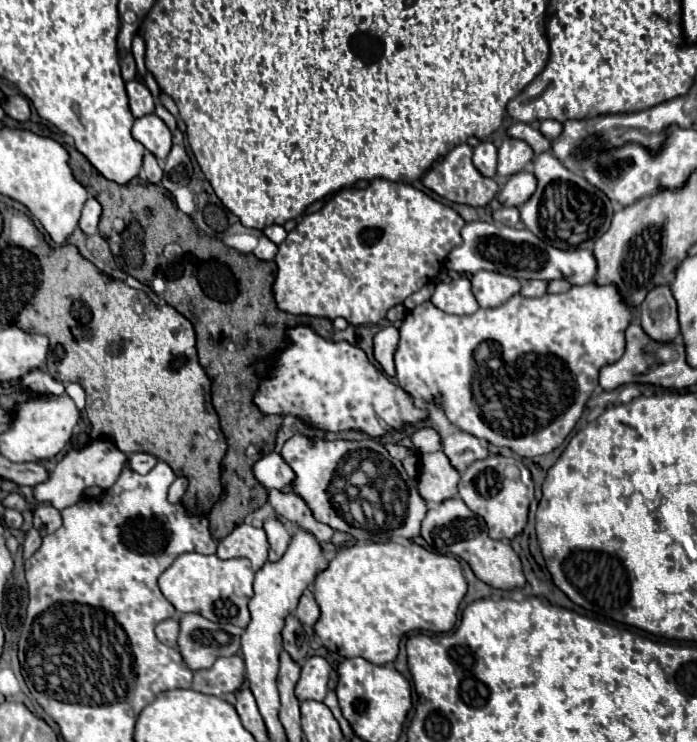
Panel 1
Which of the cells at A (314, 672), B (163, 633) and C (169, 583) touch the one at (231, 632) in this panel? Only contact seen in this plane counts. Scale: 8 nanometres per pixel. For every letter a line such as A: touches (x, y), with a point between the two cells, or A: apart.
A: apart
B: touches (178, 633)
C: touches (212, 621)

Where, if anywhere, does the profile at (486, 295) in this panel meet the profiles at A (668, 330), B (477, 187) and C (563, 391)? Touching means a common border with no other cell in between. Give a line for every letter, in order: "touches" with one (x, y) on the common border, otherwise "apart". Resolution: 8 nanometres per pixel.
A: apart
B: apart
C: touches (499, 305)

